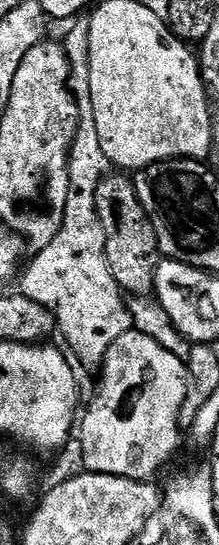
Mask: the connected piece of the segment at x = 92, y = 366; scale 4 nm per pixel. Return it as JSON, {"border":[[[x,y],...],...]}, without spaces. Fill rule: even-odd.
{"border":[[[80,20],[76,24],[74,32],[62,43],[66,56],[70,60],[72,69],[72,93],[76,95],[76,103],[80,109],[80,127],[76,133],[76,139],[72,142],[72,152],[68,160],[68,171],[70,172],[70,196],[66,196],[66,220],[62,224],[62,232],[54,236],[54,240],[45,250],[39,251],[32,263],[23,267],[19,275],[19,293],[26,295],[30,300],[42,304],[50,311],[56,320],[58,334],[68,341],[67,349],[71,357],[77,363],[81,362],[88,370],[99,371],[104,365],[106,354],[118,336],[122,336],[127,330],[141,330],[143,334],[150,335],[158,344],[162,344],[168,352],[174,352],[174,356],[185,360],[191,359],[193,343],[189,342],[184,335],[176,331],[176,326],[166,316],[166,312],[158,301],[148,296],[140,296],[135,299],[132,306],[132,314],[124,303],[125,291],[120,289],[114,280],[112,269],[106,256],[106,232],[100,219],[100,209],[96,203],[98,186],[110,173],[110,163],[106,152],[102,152],[102,140],[98,140],[98,128],[94,124],[94,104],[90,96],[90,24],[87,20]]]}

